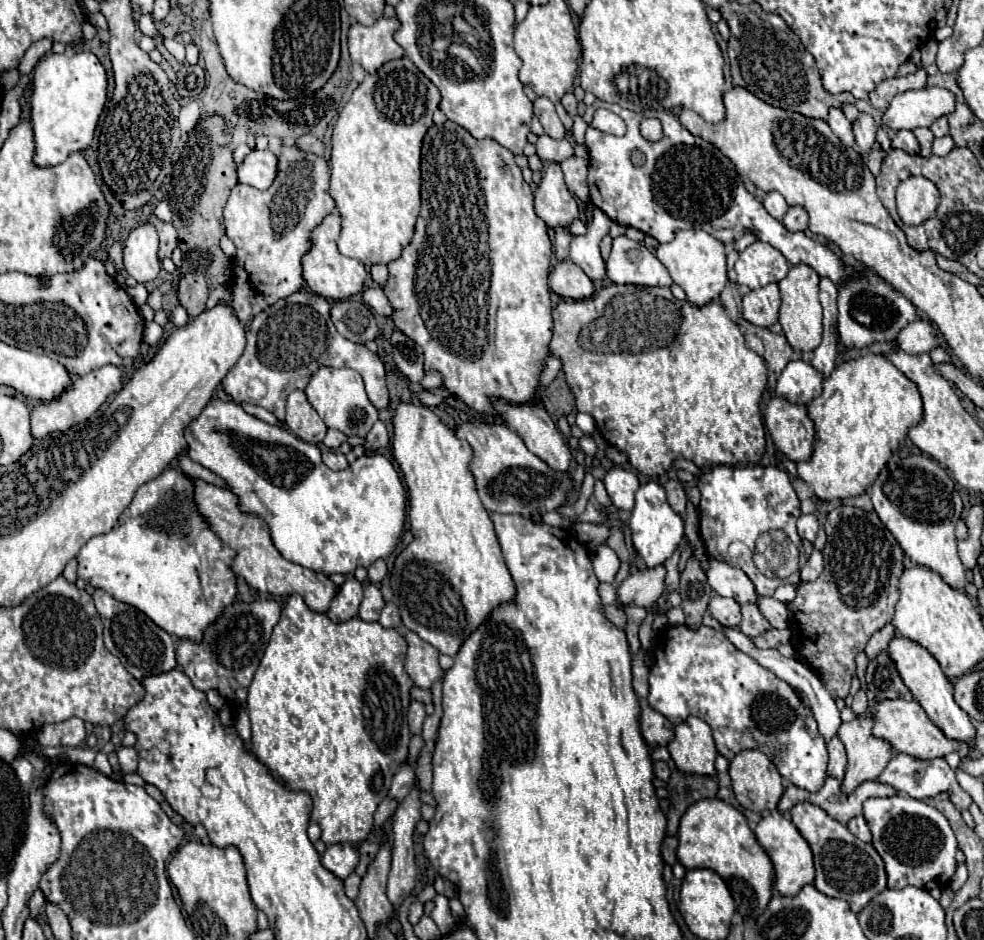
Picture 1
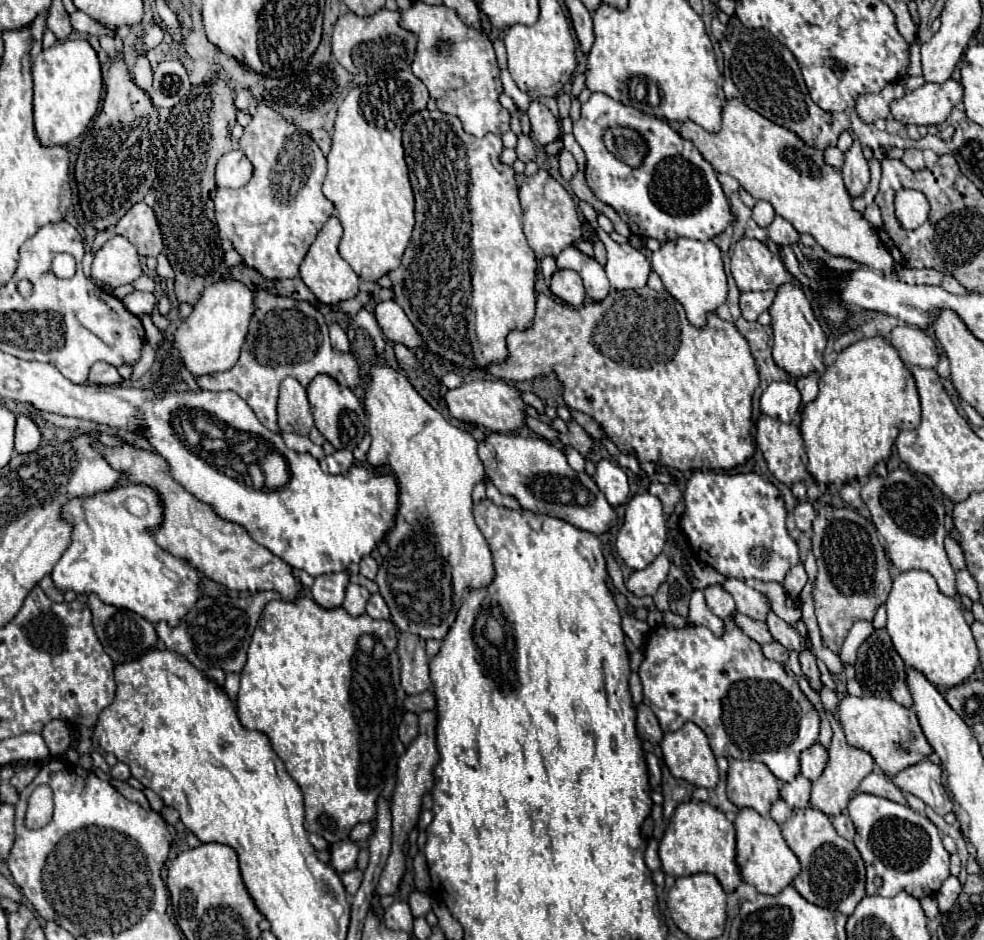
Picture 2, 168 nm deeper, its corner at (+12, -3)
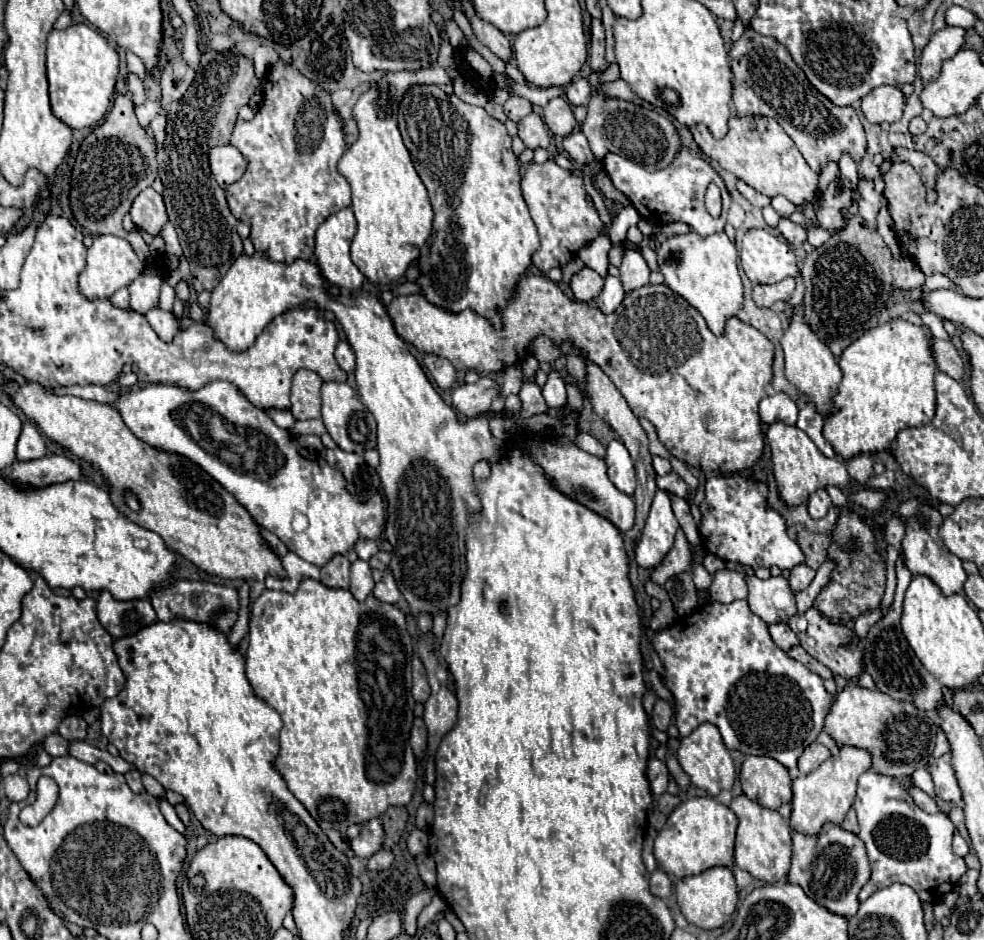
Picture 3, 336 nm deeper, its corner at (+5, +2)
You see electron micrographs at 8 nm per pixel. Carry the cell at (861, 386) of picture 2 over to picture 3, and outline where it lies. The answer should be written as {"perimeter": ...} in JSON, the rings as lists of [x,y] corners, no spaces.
{"perimeter":[[[893,319],[873,327],[843,351],[843,355],[839,357],[839,367],[843,371],[843,377],[839,383],[839,393],[833,397],[837,411],[825,419],[825,427],[823,427],[823,435],[833,445],[835,453],[839,453],[843,459],[861,453],[879,453],[885,451],[889,443],[895,441],[901,429],[923,427],[931,423],[935,415],[933,377],[937,373],[931,341],[933,335],[927,325],[913,325],[903,319]]]}

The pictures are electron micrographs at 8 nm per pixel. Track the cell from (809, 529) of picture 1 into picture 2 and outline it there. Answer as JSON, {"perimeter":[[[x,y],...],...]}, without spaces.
{"perimeter":[[[800,502],[796,508],[794,508],[794,522],[796,522],[796,528],[802,530],[802,532],[810,532],[812,530],[812,522],[816,518],[816,512],[812,508],[812,504],[808,502]]]}

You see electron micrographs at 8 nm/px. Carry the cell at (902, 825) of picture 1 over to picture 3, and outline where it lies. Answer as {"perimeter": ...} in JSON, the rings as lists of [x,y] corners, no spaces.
{"perimeter":[[[871,769],[859,777],[853,809],[859,817],[859,837],[863,839],[871,861],[871,879],[863,885],[859,901],[865,901],[871,893],[889,887],[891,883],[905,883],[919,893],[921,901],[937,903],[967,871],[965,861],[951,851],[955,831],[951,819],[947,815],[929,815],[919,809],[907,789],[909,783],[879,775]]]}

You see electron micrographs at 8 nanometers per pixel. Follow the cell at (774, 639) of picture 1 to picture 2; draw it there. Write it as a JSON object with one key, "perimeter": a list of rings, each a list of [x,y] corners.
{"perimeter":[[[776,640],[764,644],[762,652],[764,652],[764,656],[768,660],[774,660],[774,662],[786,662],[788,660],[788,650],[780,642],[776,642]]]}

